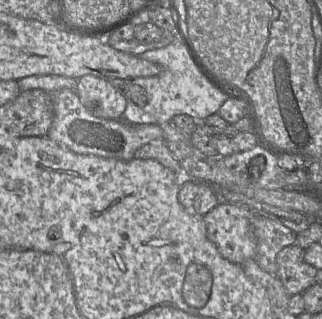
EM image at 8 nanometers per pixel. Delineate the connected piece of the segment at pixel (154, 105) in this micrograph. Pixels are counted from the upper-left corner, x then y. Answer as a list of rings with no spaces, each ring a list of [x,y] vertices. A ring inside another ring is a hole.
[[[178,39],[163,48],[149,50],[136,56],[158,64],[161,72],[157,76],[132,79],[134,84],[146,90],[148,103],[144,107],[139,107],[126,97],[126,109],[121,121],[131,124],[161,125],[170,122],[179,114],[187,114],[195,120],[203,120],[217,113],[226,101],[225,96],[199,72],[187,49]]]

